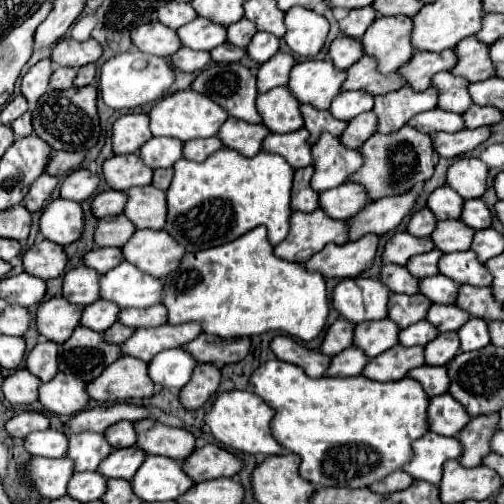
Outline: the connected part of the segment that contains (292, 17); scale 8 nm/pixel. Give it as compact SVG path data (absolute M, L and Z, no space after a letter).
M292 7L290 11L286 11L284 23L284 41L294 53L302 57L316 57L320 53L330 31L330 23L324 15L306 7Z

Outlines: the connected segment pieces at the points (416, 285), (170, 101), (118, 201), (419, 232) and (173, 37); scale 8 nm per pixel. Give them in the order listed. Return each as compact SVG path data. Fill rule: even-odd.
M384 265L380 279L384 285L388 285L388 289L392 293L408 293L414 295L420 289L420 279L416 279L410 271L406 271L406 267L402 265Z
M184 89L172 95L166 95L162 101L158 101L150 111L150 131L154 137L176 137L180 141L190 141L198 137L214 137L218 135L222 123L228 119L228 111L224 111L218 103L212 103L212 99L200 95L198 91Z
M102 191L92 201L92 213L102 219L106 215L120 215L124 211L124 203L128 203L128 195L122 191Z
M426 207L426 209L416 211L410 217L406 231L412 233L412 235L416 235L416 237L430 237L432 231L436 229L436 223L438 223L436 215L432 215L432 211L428 211L428 207Z
M158 21L136 27L132 31L132 41L136 49L150 55L160 55L160 57L172 57L182 47L176 31L170 27L164 27Z

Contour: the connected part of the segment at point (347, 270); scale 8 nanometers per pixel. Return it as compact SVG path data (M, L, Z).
M364 235L358 241L348 241L344 245L330 243L306 261L306 269L320 271L324 277L358 277L374 263L378 241L378 235Z

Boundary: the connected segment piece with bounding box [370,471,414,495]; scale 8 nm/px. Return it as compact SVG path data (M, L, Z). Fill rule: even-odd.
M394 471L386 479L370 485L370 489L376 491L376 493L382 493L382 495L388 495L388 493L396 493L396 491L408 489L408 485L412 485L412 481L414 481L412 475L408 475L406 471Z

